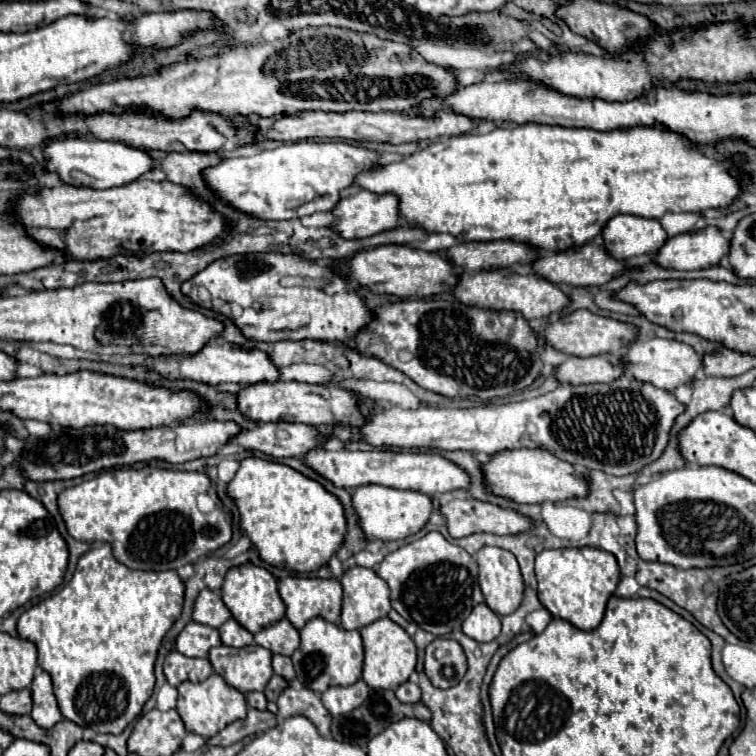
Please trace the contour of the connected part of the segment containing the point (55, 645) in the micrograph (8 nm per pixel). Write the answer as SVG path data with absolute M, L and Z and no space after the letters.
M103 543L99 547L89 549L77 563L75 575L73 579L55 595L49 595L45 599L41 599L37 605L33 605L31 609L27 609L19 621L17 621L17 631L23 639L29 639L37 645L39 651L39 665L53 677L53 687L55 687L55 697L59 701L59 709L63 713L65 719L81 725L81 727L89 727L97 733L111 733L111 735L119 735L123 733L123 729L141 713L145 701L153 695L153 687L155 687L155 659L157 659L157 651L161 647L161 641L165 637L165 633L173 627L173 623L179 619L181 609L183 609L183 597L185 597L185 585L179 579L177 571L135 571L125 567L123 563L119 563L113 553L111 553L111 545Z

